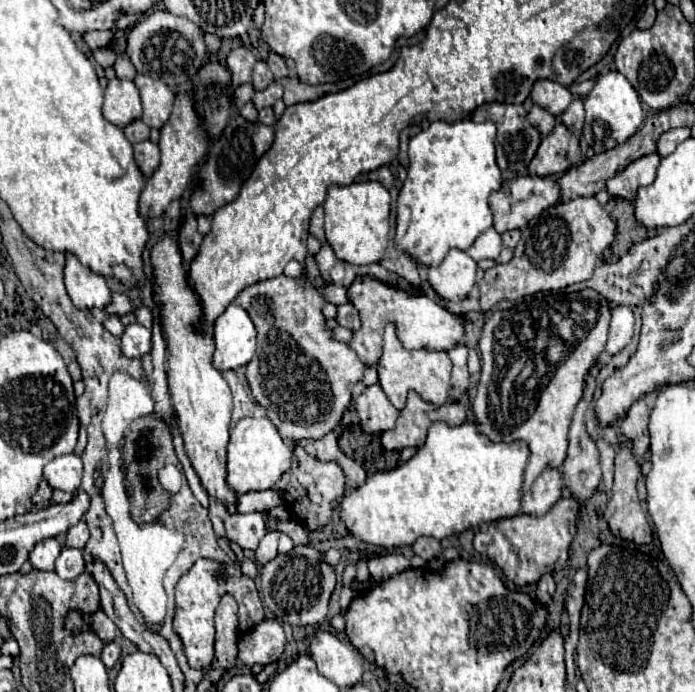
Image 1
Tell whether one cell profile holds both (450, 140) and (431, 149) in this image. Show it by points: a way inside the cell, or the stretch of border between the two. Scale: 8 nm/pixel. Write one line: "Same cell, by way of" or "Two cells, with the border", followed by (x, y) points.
Same cell, by way of (443, 146)

